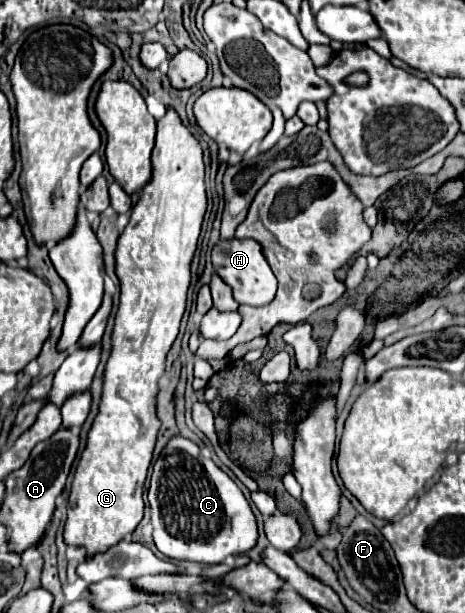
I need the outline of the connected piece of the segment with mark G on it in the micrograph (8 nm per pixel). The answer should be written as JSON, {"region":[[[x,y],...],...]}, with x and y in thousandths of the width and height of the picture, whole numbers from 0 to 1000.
{"region":[[[363,176],[359,186],[338,199],[338,232],[329,241],[325,268],[325,294],[308,307],[299,330],[282,343],[282,359],[252,395],[247,447],[260,460],[260,496],[247,519],[243,574],[222,613],[226,626],[213,675],[191,701],[187,731],[170,750],[144,816],[144,852],[135,881],[144,891],[183,894],[183,910],[230,900],[239,891],[256,887],[256,881],[277,874],[308,845],[308,793],[316,780],[316,763],[325,757],[338,701],[346,695],[333,672],[338,620],[355,607],[355,581],[372,555],[381,551],[385,525],[398,509],[398,483],[411,460],[406,434],[445,343],[437,248],[415,219],[389,202],[385,186],[372,176]]]}

